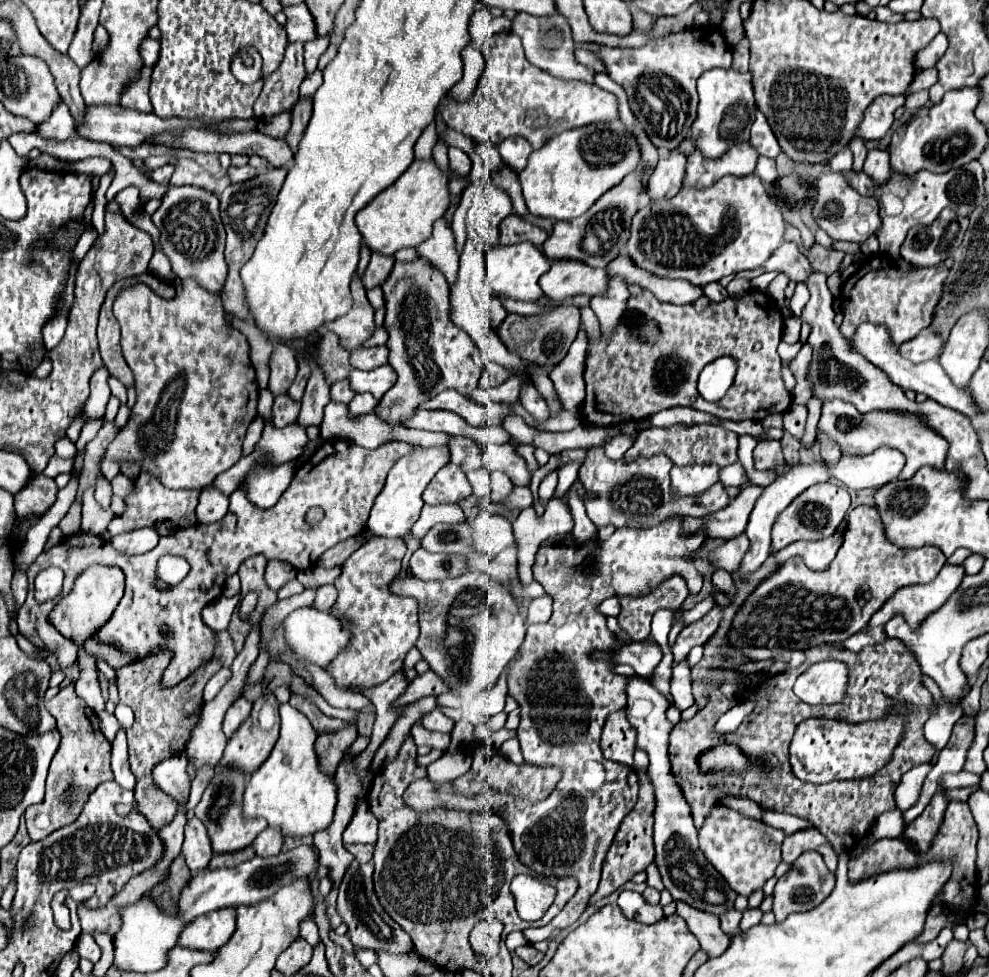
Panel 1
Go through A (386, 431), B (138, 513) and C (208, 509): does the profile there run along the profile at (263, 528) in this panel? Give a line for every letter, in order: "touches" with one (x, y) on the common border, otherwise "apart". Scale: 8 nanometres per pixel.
A: touches (366, 447)
B: touches (186, 526)
C: touches (221, 518)

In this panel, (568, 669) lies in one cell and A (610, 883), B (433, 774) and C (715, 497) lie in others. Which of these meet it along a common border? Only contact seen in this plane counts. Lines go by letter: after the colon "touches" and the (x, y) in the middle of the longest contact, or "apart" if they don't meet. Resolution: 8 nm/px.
A: touches (607, 853)
B: touches (436, 784)
C: touches (652, 525)

